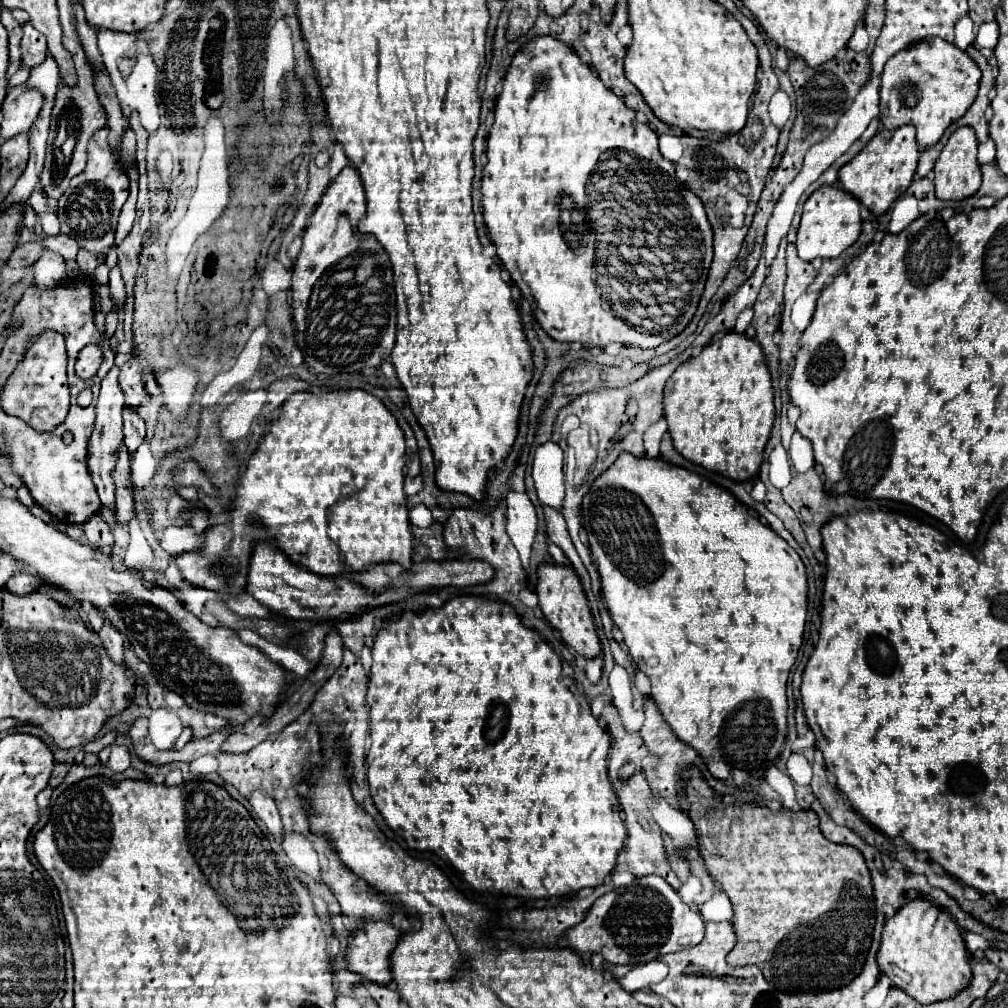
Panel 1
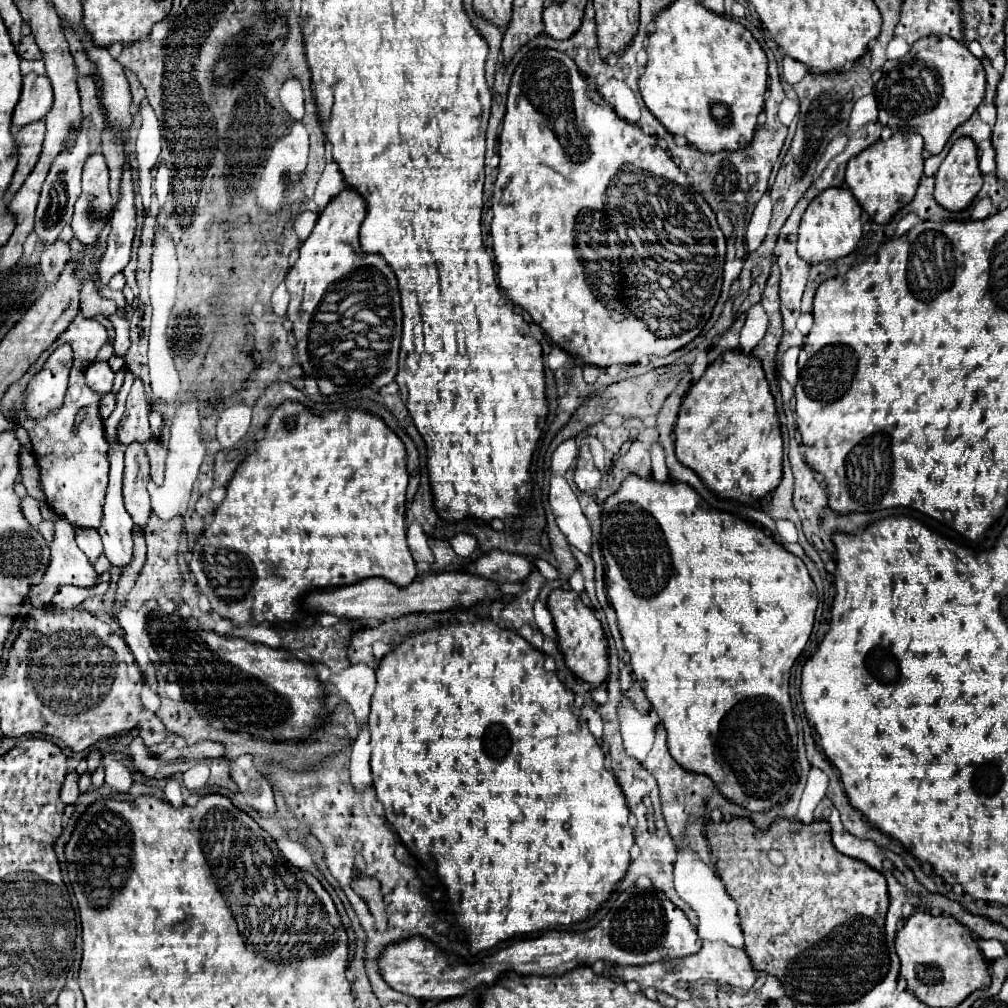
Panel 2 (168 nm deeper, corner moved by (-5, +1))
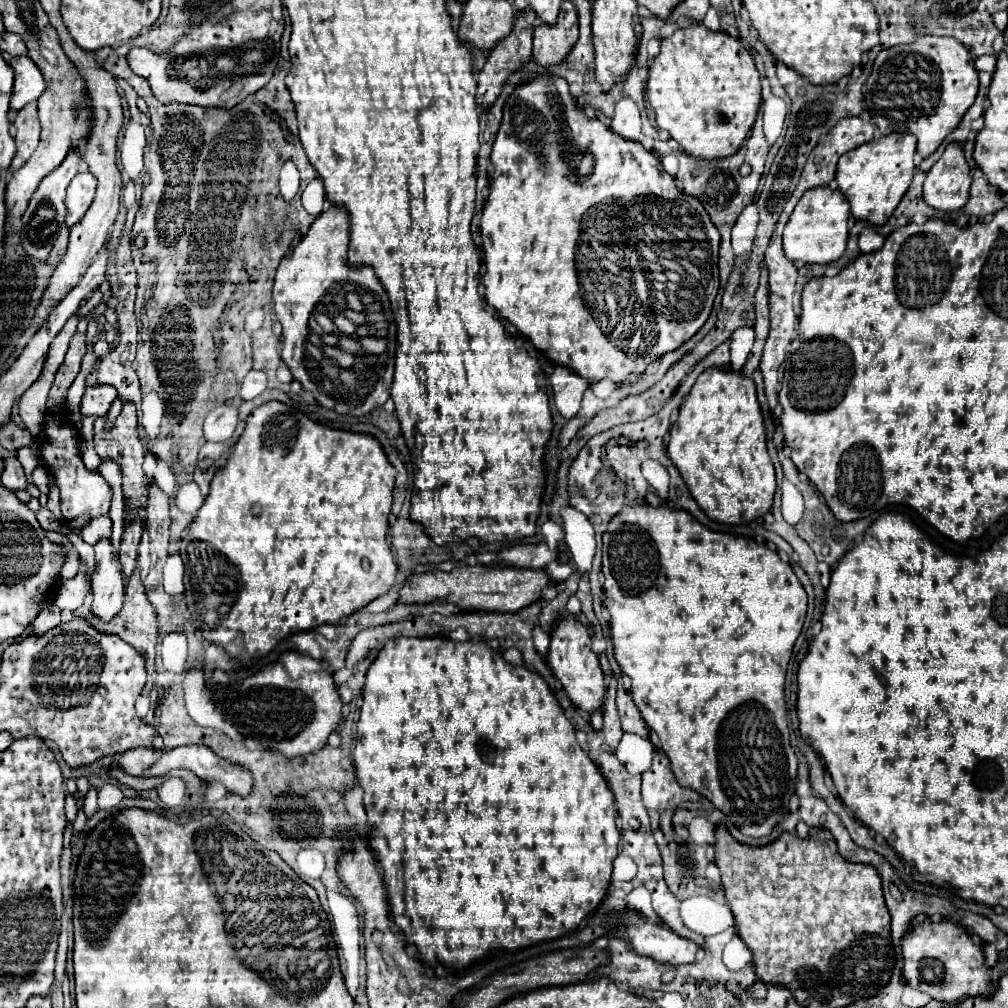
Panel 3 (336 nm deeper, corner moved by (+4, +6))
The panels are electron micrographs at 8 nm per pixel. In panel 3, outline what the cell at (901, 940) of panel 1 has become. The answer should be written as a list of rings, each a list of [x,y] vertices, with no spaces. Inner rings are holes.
[[[950,920],[940,922],[924,922],[914,928],[910,928],[902,936],[902,976],[908,982],[908,986],[926,992],[930,998],[940,1002],[956,1002],[966,996],[988,996],[992,990],[990,984],[990,968],[984,964],[984,952],[980,946],[976,946],[970,938],[970,934]]]

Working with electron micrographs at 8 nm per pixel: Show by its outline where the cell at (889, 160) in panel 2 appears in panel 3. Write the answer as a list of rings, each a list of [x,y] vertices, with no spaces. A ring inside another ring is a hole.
[[[892,132],[888,136],[882,136],[880,140],[866,142],[838,160],[838,170],[836,170],[836,182],[840,192],[850,202],[852,216],[856,220],[868,220],[872,224],[886,224],[886,220],[892,216],[896,210],[898,202],[906,194],[912,174],[914,174],[914,156],[916,152],[916,138],[912,134],[900,134]]]

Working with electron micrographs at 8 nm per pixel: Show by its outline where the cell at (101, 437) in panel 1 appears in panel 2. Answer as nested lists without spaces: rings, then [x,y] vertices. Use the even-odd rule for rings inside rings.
[[[117,441],[109,449],[109,489],[103,505],[103,523],[99,527],[99,535],[105,545],[105,557],[111,565],[123,569],[133,559],[133,519],[125,511],[121,481],[123,481],[123,451],[125,447]]]

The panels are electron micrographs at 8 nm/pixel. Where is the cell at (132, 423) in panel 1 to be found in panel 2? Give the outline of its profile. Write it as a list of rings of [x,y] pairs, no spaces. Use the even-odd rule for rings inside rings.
[[[141,443],[125,447],[125,477],[123,477],[123,499],[125,509],[133,517],[137,529],[145,529],[151,507],[149,507],[149,459]]]

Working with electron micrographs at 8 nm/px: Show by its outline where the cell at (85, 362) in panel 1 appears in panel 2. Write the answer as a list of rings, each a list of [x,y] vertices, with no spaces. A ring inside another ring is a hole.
[[[91,363],[89,369],[85,371],[85,381],[87,385],[99,393],[99,395],[107,395],[111,393],[113,389],[113,379],[115,379],[115,373],[111,371],[109,363]]]

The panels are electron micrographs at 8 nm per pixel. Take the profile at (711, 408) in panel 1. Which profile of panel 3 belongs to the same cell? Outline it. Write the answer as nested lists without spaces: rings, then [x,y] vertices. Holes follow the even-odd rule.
[[[714,366],[698,376],[670,430],[668,456],[680,470],[694,500],[712,520],[748,524],[772,508],[776,472],[766,450],[766,430],[756,400],[756,384],[742,372]]]

